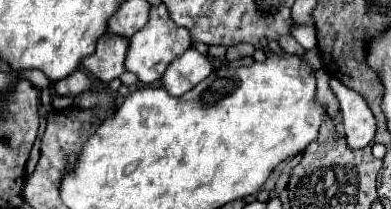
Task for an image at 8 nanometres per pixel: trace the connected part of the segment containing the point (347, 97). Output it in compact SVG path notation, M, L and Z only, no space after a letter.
M335 77L330 78L329 86L337 100L341 102L347 144L351 148L365 148L375 136L375 116L369 110L365 98L359 96L355 90L349 90Z

